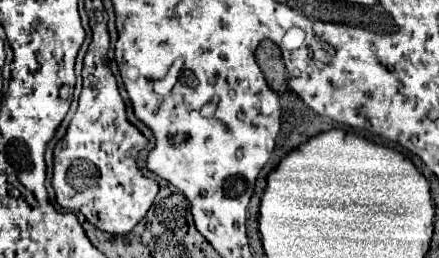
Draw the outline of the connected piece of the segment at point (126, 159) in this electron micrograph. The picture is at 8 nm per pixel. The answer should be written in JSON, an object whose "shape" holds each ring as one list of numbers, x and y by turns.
{"shape":[[93,24,91,28,93,42,83,60,79,106,63,138,65,144,55,148,53,190,61,208,81,212,93,226,105,232,127,234,151,208,159,184,153,178,145,178,137,166,137,154,149,140,127,120,127,106,107,64,107,24]]}

